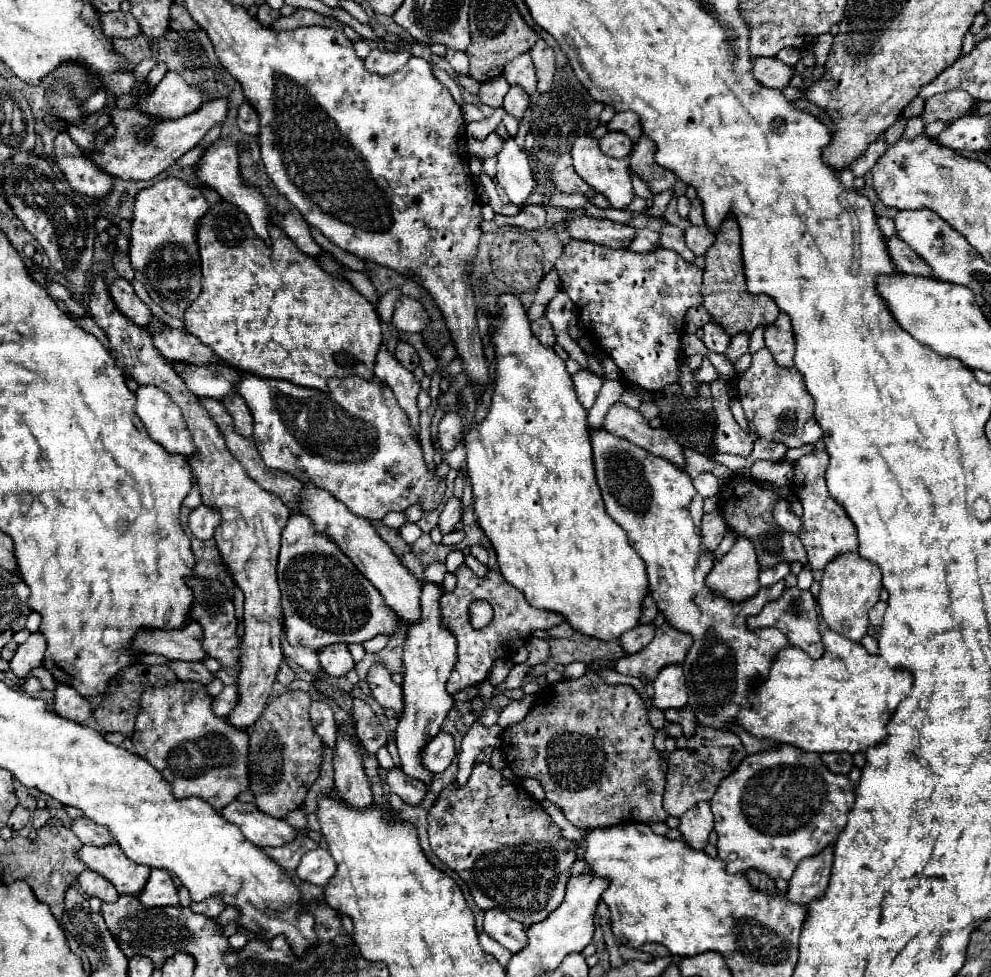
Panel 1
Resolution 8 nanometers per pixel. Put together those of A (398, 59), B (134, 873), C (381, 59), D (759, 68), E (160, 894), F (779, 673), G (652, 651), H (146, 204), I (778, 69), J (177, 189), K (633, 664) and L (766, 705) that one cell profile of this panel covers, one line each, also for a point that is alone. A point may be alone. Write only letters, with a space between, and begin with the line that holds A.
A C
B
D I
E
F L
G K
H J

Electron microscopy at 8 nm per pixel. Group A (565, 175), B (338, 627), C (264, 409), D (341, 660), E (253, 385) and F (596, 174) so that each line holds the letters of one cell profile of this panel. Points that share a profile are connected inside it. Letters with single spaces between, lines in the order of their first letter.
A
B
C E
D
F

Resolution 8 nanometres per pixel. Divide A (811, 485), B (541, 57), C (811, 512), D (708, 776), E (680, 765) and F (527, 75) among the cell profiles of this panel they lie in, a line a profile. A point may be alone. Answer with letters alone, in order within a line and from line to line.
A C
B
D E
F

